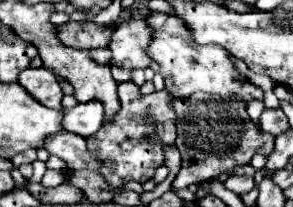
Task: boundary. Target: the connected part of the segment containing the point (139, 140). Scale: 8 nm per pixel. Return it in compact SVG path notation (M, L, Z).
M121 82L117 92L121 102L119 116L111 120L111 124L103 124L95 136L89 136L87 146L103 160L101 174L111 186L121 186L129 180L147 182L153 178L157 166L165 162L165 146L173 146L175 142L177 114L171 108L173 96L167 90L143 96L139 86L133 82Z

